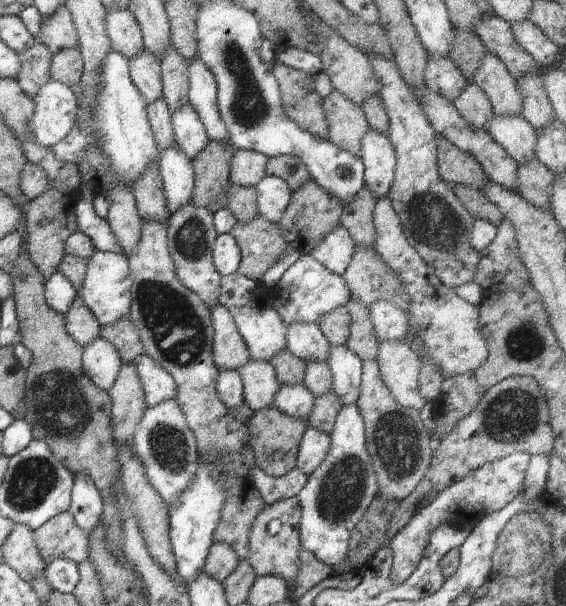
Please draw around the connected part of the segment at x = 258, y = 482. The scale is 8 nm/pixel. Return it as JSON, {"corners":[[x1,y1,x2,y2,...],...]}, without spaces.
{"corners":[[248,445,243,455,251,466,250,476,253,480,253,486,259,490,266,505,273,505,278,501,296,497,308,482,309,476,305,475,298,467,281,477,267,475,254,464,255,454]]}

